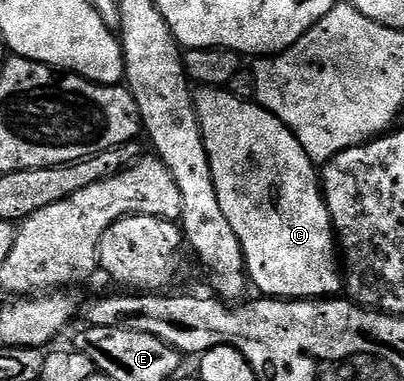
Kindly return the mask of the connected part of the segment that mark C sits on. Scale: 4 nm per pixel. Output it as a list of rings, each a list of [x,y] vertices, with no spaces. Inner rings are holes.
[[[203,87],[194,95],[194,108],[198,114],[198,124],[202,130],[202,140],[204,149],[208,153],[208,161],[212,169],[214,178],[214,188],[216,197],[220,201],[220,209],[232,225],[232,233],[242,246],[242,259],[246,263],[246,275],[254,282],[255,292],[272,299],[324,299],[334,297],[343,290],[344,284],[340,274],[340,259],[336,254],[336,240],[334,237],[334,226],[330,224],[330,214],[326,208],[326,200],[322,197],[322,188],[320,186],[320,175],[316,170],[316,165],[304,153],[300,141],[286,126],[281,123],[270,111],[266,111],[257,102],[247,101],[245,98],[238,98],[226,89],[220,87]]]

